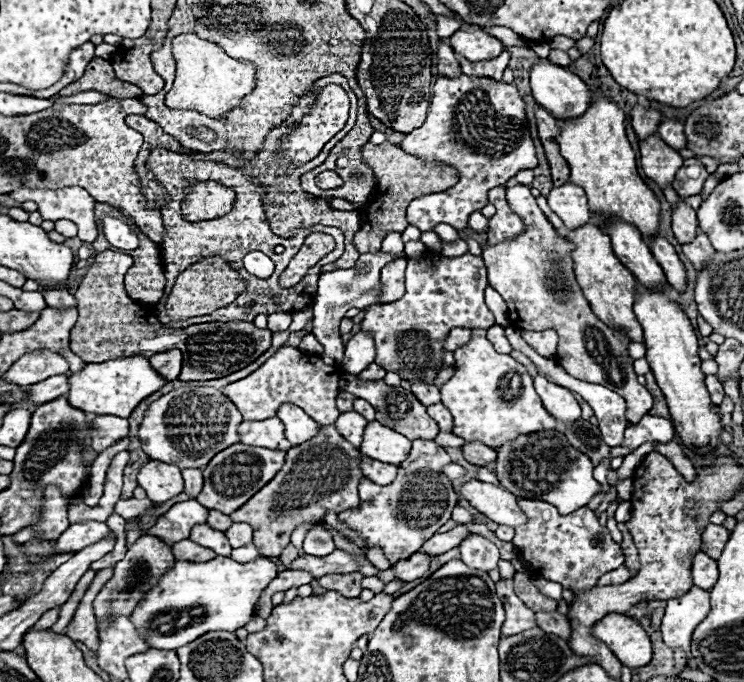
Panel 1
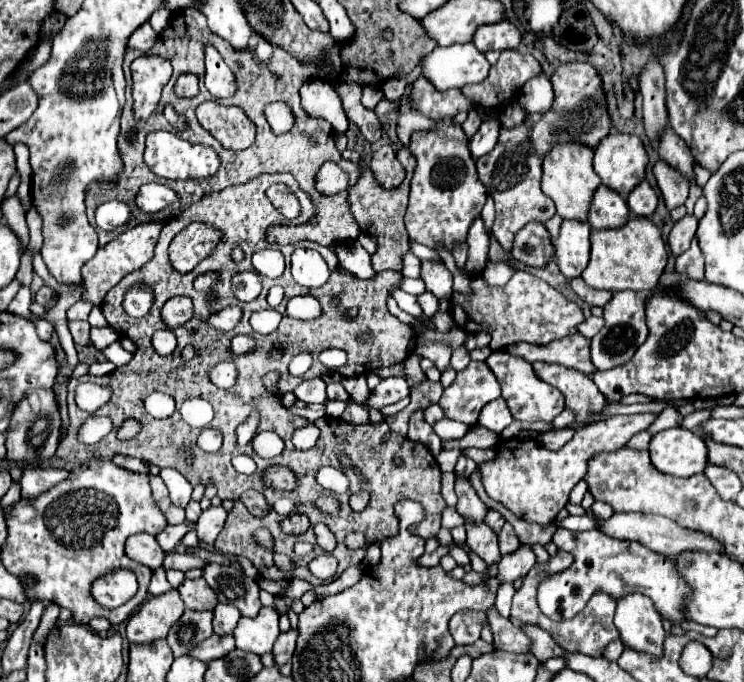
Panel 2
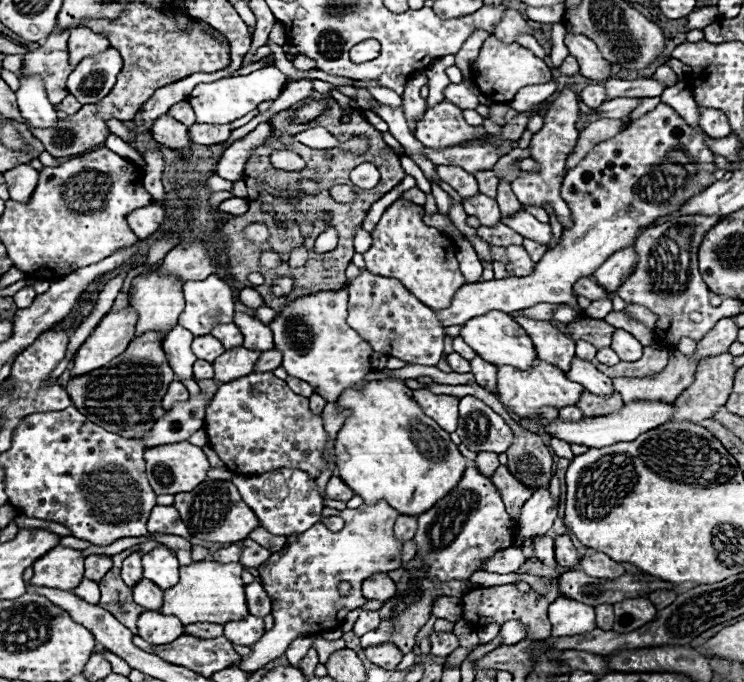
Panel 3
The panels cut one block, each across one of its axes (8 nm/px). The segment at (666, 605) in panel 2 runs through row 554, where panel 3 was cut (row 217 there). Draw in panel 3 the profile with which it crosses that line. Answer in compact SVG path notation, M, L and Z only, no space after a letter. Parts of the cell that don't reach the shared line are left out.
M660 102L612 140L596 144L564 176L560 196L572 212L574 226L562 232L562 242L544 254L530 276L494 278L458 288L450 308L436 312L440 324L444 328L464 324L488 310L512 314L540 302L578 306L572 294L574 280L590 276L610 254L632 246L646 224L678 212L690 196L704 192L714 182L714 152L706 146L706 138L706 132L692 128L672 106Z

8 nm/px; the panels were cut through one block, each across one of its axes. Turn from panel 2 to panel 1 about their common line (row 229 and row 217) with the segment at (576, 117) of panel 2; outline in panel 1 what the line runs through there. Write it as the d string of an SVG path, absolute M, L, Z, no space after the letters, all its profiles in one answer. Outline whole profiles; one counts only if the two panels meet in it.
M506 186L502 188L492 188L488 192L490 204L496 206L496 214L490 218L488 226L488 242L490 244L500 244L502 240L512 240L514 236L520 236L524 232L524 222L518 218L506 200Z

